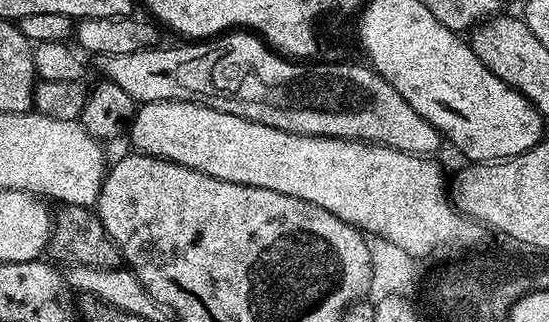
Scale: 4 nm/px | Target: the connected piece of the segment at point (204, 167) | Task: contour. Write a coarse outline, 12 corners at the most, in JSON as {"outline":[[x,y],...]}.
{"outline":[[142,105],[136,153],[296,196],[414,258],[479,240],[431,158]]}

